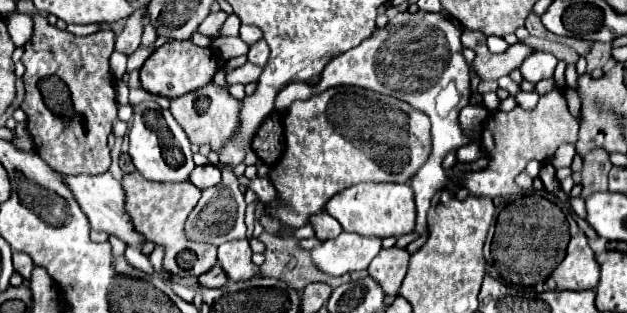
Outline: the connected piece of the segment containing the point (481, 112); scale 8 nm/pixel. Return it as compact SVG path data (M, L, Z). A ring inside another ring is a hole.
M465 106L459 114L459 124L461 128L481 132L481 126L485 126L485 118L489 118L489 112L483 106Z

